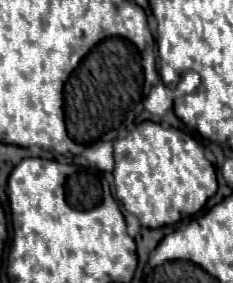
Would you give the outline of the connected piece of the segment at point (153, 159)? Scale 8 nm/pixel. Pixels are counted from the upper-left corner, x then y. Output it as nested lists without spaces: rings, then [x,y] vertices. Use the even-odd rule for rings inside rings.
[[[145,121],[135,131],[131,131],[127,137],[115,141],[113,149],[115,149],[115,169],[113,169],[115,195],[117,195],[119,203],[129,213],[133,213],[143,227],[157,229],[157,227],[174,225],[195,216],[204,208],[207,199],[211,195],[215,195],[215,191],[217,191],[215,167],[207,161],[203,147],[191,135],[187,135],[179,129],[165,127],[165,125],[153,123],[153,121]]]

